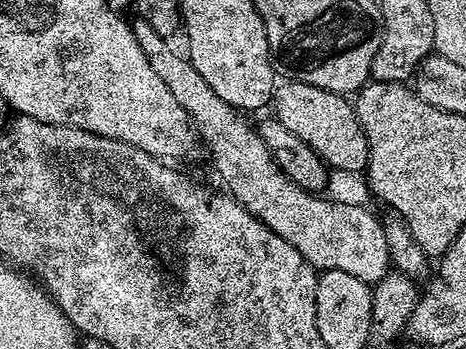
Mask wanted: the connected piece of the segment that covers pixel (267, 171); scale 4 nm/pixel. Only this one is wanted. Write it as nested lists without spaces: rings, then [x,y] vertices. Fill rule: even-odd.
[[[137,16],[131,17],[129,23],[131,32],[136,36],[136,44],[142,46],[152,68],[156,68],[156,76],[160,76],[160,80],[164,80],[164,84],[168,84],[168,92],[172,92],[172,96],[176,96],[176,104],[180,104],[180,108],[184,108],[201,145],[202,142],[206,145],[206,150],[210,153],[211,160],[214,161],[214,170],[222,177],[223,184],[227,186],[223,187],[228,191],[230,197],[236,199],[252,216],[256,216],[256,220],[260,220],[265,226],[272,228],[272,232],[276,232],[276,236],[288,240],[288,244],[292,244],[292,248],[296,248],[296,252],[300,252],[300,256],[304,256],[304,260],[308,260],[308,264],[315,270],[319,272],[339,270],[348,272],[348,276],[356,276],[368,284],[379,282],[391,269],[386,229],[383,223],[381,221],[378,223],[362,206],[353,206],[350,202],[329,202],[328,199],[322,198],[326,196],[302,190],[276,164],[276,160],[270,155],[270,149],[266,147],[252,122],[250,126],[249,120],[246,119],[249,117],[232,104],[220,100],[220,96],[216,96],[216,92],[212,92],[208,80],[204,80],[204,76],[200,76],[200,72],[196,72],[196,68],[190,63],[190,60],[184,60],[169,51],[165,34],[157,34],[152,28],[152,24],[148,24],[148,20]]]

